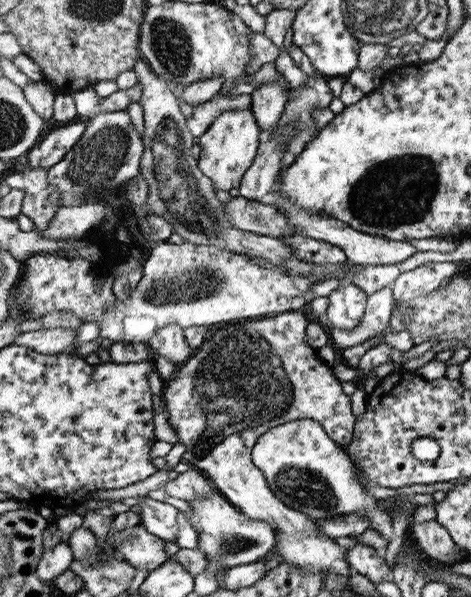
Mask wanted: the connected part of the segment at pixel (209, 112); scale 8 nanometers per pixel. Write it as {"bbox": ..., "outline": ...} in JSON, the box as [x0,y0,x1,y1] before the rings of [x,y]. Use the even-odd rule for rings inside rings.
{"bbox":[187,94,251,137],"outline":[[[216,94],[210,100],[194,106],[192,115],[187,119],[188,130],[192,136],[201,137],[220,114],[248,107],[250,102],[251,96],[248,94],[242,94],[240,97]]]}

